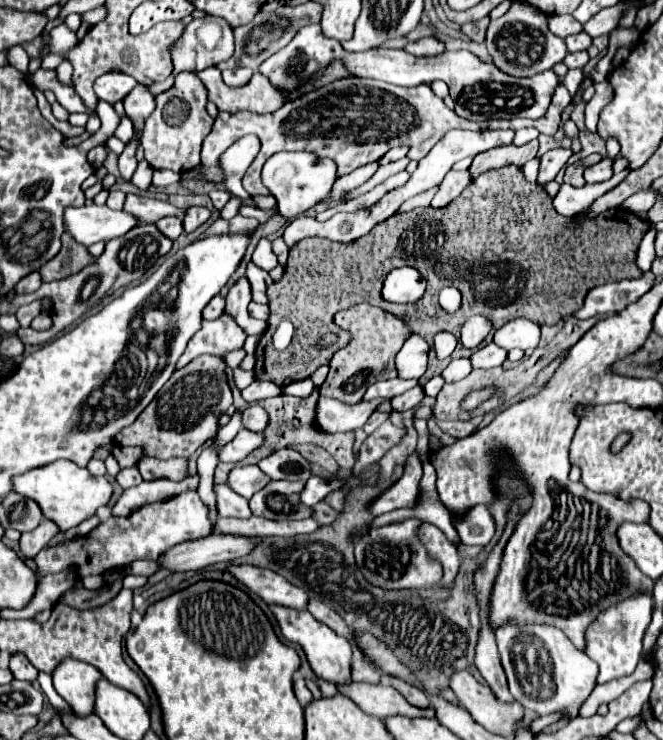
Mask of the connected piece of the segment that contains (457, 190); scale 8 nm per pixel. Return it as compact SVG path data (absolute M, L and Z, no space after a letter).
M451 170L451 173L446 174L441 182L437 193L431 201L431 206L433 206L433 208L443 208L443 206L447 206L451 200L455 200L455 198L465 190L465 186L470 182L468 170Z

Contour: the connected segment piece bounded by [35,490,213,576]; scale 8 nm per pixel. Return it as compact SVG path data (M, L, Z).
M187 490L169 500L147 504L125 518L111 516L109 520L101 522L95 530L91 530L83 538L71 540L65 546L45 548L35 558L35 562L39 566L39 576L55 574L69 566L77 566L79 576L103 574L105 570L127 566L133 560L147 558L147 560L157 562L169 548L173 548L181 542L187 542L187 540L205 538L209 534L213 534L213 522L209 518L207 504L203 504L197 490Z

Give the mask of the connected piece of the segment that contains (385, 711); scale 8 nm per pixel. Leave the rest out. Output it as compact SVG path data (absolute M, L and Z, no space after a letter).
M347 682L347 684L337 684L337 690L351 700L355 700L365 712L371 712L371 716L377 718L387 718L387 716L409 716L409 718L419 718L419 716L435 716L433 708L421 710L411 706L393 686L389 684L365 684L365 682Z

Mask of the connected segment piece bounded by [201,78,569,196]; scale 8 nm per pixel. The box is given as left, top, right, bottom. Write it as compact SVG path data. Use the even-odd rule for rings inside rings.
M339 80L329 84L329 88L321 88L321 92L309 92L309 96L301 96L291 104L285 104L277 112L271 114L255 114L255 112L219 112L213 132L205 138L201 150L201 174L205 180L221 180L223 170L219 166L221 154L237 142L237 138L245 134L255 134L261 140L261 150L249 170L243 176L243 186L249 194L271 194L261 182L261 168L275 152L281 150L305 150L315 152L319 158L331 158L337 164L339 176L353 172L359 166L369 162L377 162L385 156L393 146L408 146L408 158L419 161L429 150L443 138L445 132L453 128L461 130L519 130L525 126L537 128L541 134L557 132L561 122L561 112L567 106L567 88L563 84L557 86L553 94L553 102L547 114L539 120L513 118L513 120L489 120L489 122L473 122L457 116L453 110L445 106L445 102L435 96L431 86L419 84L415 88L401 88L379 80Z

